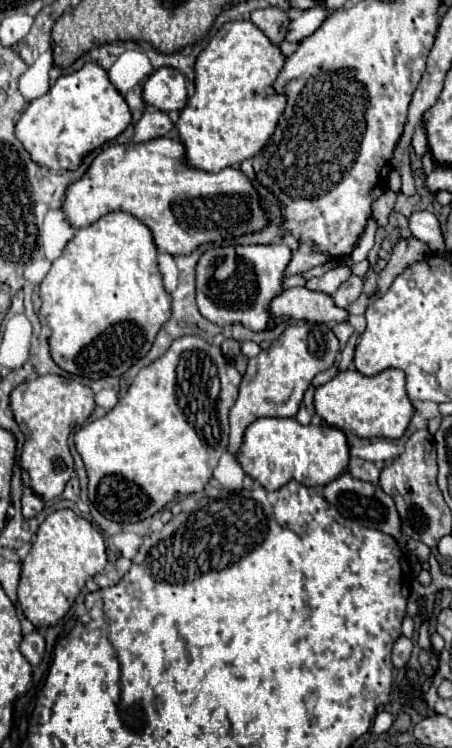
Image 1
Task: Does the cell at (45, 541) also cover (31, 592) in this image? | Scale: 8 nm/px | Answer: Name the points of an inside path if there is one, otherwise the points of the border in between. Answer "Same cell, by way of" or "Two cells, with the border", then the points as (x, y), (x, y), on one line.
Same cell, by way of (35, 580)

